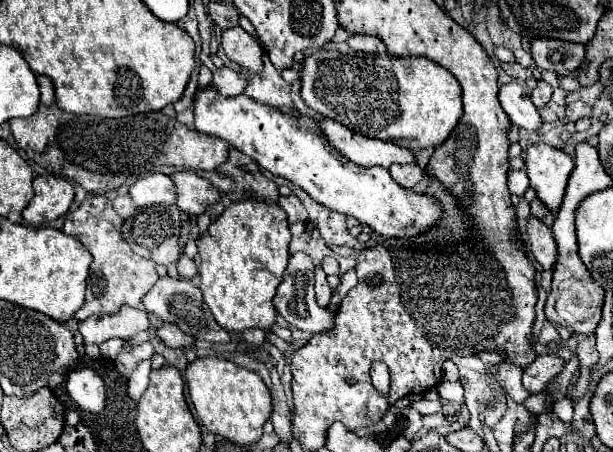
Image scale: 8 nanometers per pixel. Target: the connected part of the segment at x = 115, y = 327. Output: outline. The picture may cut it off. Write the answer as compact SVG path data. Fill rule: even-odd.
M123 307L117 315L103 315L103 317L89 317L87 321L79 321L79 333L83 335L85 343L101 345L111 337L119 337L123 341L131 339L139 331L147 331L151 327L149 313L145 309Z

